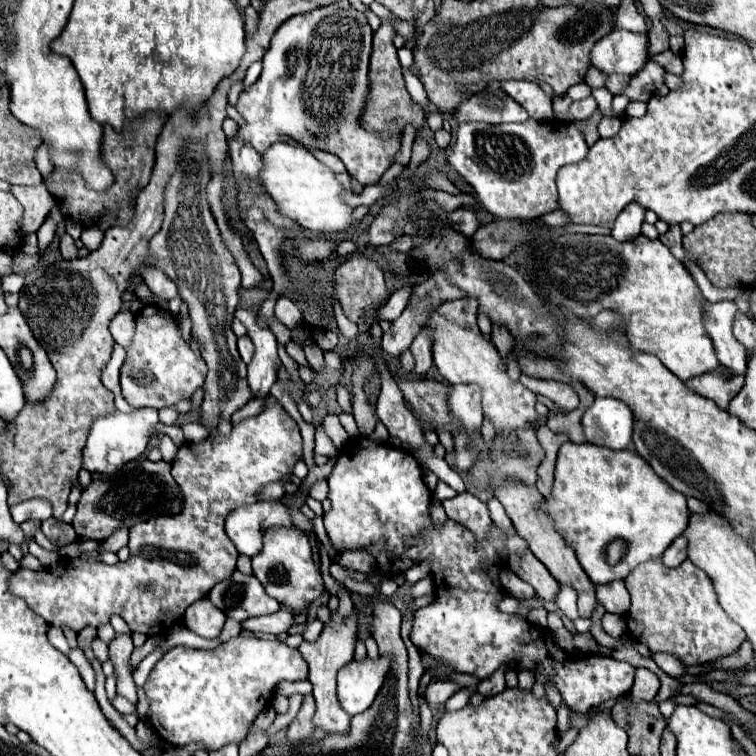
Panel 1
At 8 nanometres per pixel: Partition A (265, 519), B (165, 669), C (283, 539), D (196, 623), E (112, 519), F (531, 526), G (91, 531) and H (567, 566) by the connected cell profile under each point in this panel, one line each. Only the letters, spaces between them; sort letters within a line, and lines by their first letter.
A
B
C
D
E G
F H

